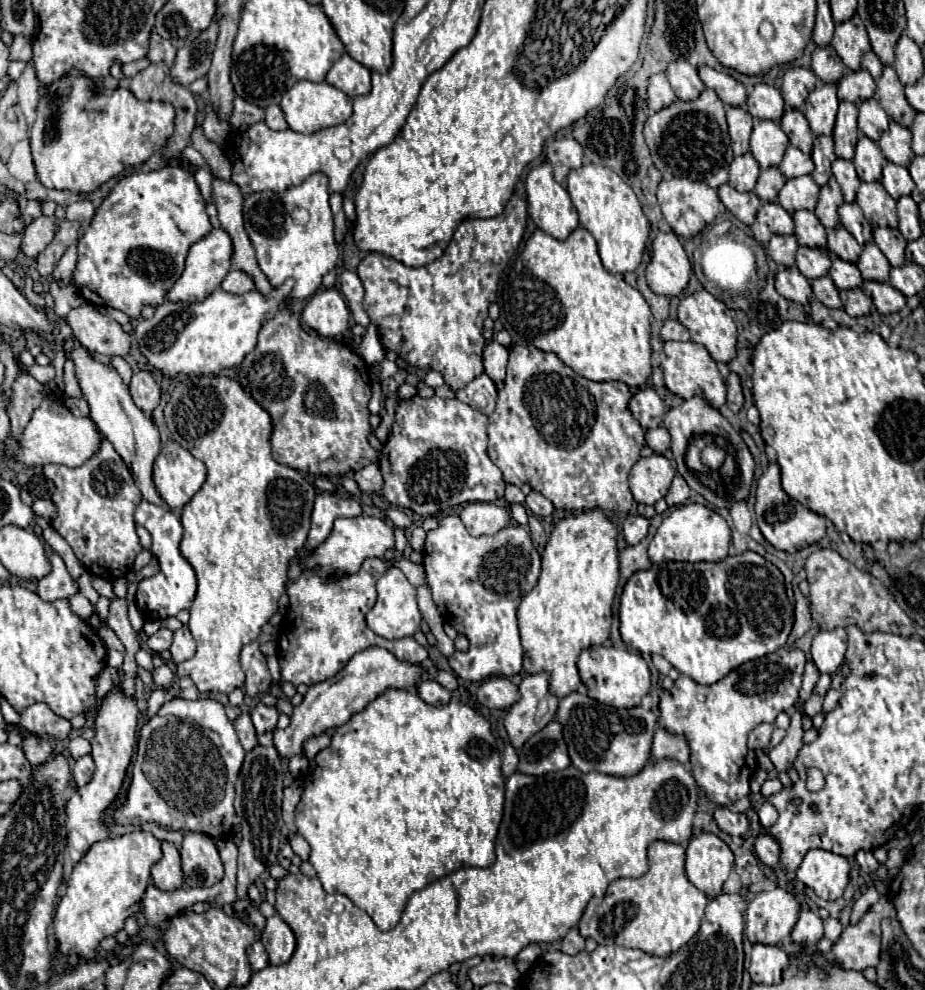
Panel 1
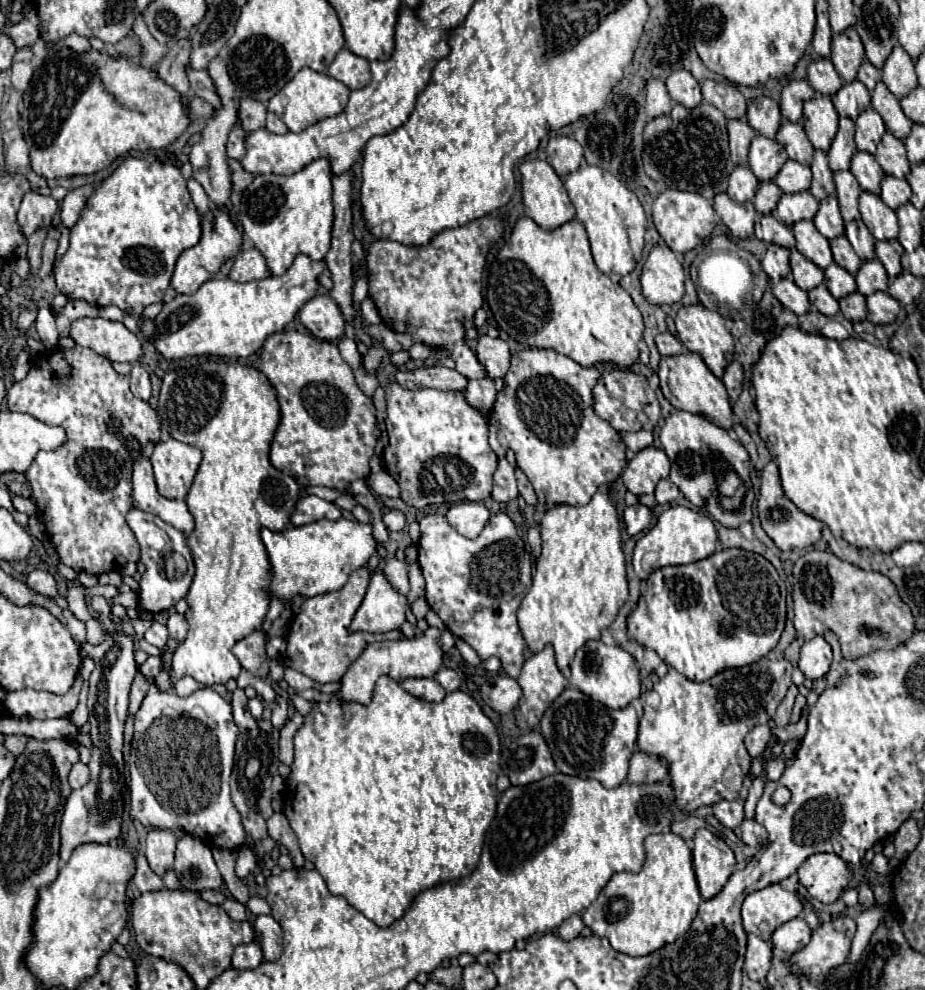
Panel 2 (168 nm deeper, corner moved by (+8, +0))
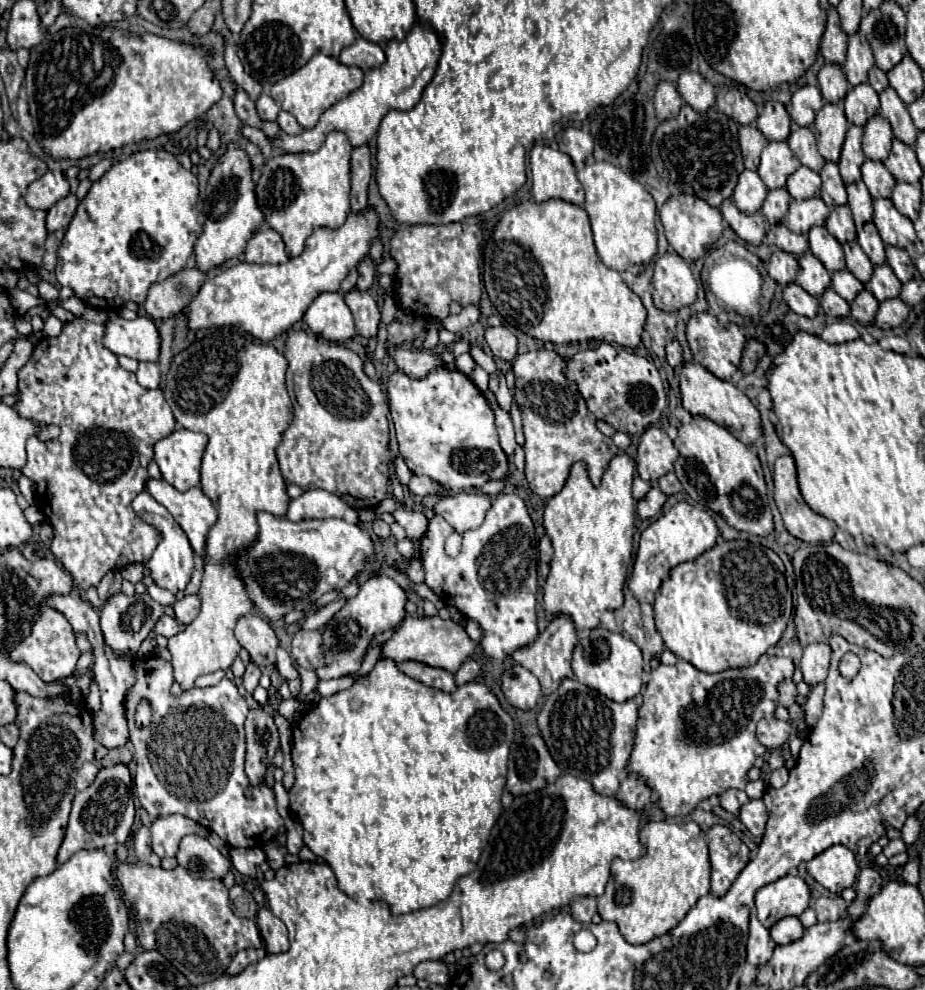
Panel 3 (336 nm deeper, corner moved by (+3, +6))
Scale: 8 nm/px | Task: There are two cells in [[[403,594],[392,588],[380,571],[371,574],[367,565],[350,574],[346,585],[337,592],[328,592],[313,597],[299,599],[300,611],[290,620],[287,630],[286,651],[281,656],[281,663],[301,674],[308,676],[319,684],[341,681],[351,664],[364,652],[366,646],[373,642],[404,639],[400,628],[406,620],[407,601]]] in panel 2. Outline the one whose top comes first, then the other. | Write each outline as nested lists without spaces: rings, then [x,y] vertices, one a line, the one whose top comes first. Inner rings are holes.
[[[365,565],[350,574],[348,582],[341,590],[299,599],[300,611],[289,622],[290,627],[286,635],[288,646],[280,658],[285,667],[292,668],[319,684],[329,684],[341,681],[351,664],[361,656],[369,644],[405,638],[399,630],[386,633],[349,632],[353,616],[366,595],[371,575]]]
[[[380,571],[371,575],[366,595],[356,610],[349,632],[386,633],[399,630],[406,620],[407,601]]]

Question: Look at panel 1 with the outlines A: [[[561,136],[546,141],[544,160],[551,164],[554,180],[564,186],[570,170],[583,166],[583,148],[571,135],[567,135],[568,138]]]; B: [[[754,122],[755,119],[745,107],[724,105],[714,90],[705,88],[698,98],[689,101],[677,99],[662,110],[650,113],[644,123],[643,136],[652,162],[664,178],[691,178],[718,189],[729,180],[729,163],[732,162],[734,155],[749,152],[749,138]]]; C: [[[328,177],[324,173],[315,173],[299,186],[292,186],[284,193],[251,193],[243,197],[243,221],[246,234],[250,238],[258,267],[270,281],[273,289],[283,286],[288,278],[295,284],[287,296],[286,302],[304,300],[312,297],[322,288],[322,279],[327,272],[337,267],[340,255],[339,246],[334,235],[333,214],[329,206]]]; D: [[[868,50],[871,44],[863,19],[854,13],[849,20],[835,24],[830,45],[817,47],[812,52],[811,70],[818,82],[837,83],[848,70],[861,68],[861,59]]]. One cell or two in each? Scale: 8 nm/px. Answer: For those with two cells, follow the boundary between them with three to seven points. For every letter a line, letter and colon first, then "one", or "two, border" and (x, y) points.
A: one
B: two, border (725, 105), (724, 117), (730, 146), (734, 154)
C: one
D: two, border (830, 45), (839, 57), (848, 69)

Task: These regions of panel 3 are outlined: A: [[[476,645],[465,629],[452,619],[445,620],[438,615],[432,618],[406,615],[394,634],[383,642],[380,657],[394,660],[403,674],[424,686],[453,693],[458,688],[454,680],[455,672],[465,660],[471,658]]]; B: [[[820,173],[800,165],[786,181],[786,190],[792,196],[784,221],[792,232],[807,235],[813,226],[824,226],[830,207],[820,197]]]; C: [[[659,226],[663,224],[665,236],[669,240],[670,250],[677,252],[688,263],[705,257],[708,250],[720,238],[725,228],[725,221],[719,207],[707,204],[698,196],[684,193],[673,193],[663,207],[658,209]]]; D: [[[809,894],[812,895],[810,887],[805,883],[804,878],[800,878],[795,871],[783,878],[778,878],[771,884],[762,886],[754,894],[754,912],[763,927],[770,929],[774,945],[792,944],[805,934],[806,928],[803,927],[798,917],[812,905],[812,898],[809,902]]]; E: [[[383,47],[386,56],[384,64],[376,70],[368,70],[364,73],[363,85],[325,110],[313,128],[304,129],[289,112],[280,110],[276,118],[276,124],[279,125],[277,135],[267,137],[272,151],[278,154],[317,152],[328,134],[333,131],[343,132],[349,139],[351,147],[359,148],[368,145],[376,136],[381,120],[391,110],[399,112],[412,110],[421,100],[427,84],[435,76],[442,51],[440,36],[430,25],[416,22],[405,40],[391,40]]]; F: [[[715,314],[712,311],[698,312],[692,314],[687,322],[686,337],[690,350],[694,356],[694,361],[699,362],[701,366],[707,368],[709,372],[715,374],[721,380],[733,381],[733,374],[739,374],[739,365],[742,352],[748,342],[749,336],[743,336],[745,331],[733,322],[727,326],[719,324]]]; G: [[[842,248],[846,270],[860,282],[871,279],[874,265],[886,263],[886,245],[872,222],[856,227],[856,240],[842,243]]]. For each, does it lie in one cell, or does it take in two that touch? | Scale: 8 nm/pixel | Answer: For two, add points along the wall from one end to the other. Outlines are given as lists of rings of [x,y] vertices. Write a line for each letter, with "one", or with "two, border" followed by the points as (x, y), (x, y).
A: two, border (397, 664), (402, 661), (420, 661), (432, 667), (442, 667), (453, 675)
B: two, border (819, 195), (805, 198), (792, 199)
C: one
D: two, border (797, 917), (795, 915), (781, 917), (769, 928)
E: two, border (279, 129), (290, 134), (299, 133), (304, 129)
F: one
G: two, border (856, 240), (864, 253), (873, 265)

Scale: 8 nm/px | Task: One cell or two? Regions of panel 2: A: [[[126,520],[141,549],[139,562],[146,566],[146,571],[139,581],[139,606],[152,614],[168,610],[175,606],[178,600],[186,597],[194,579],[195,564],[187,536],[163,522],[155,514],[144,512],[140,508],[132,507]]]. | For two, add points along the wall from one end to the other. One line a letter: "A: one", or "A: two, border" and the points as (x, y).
A: one

